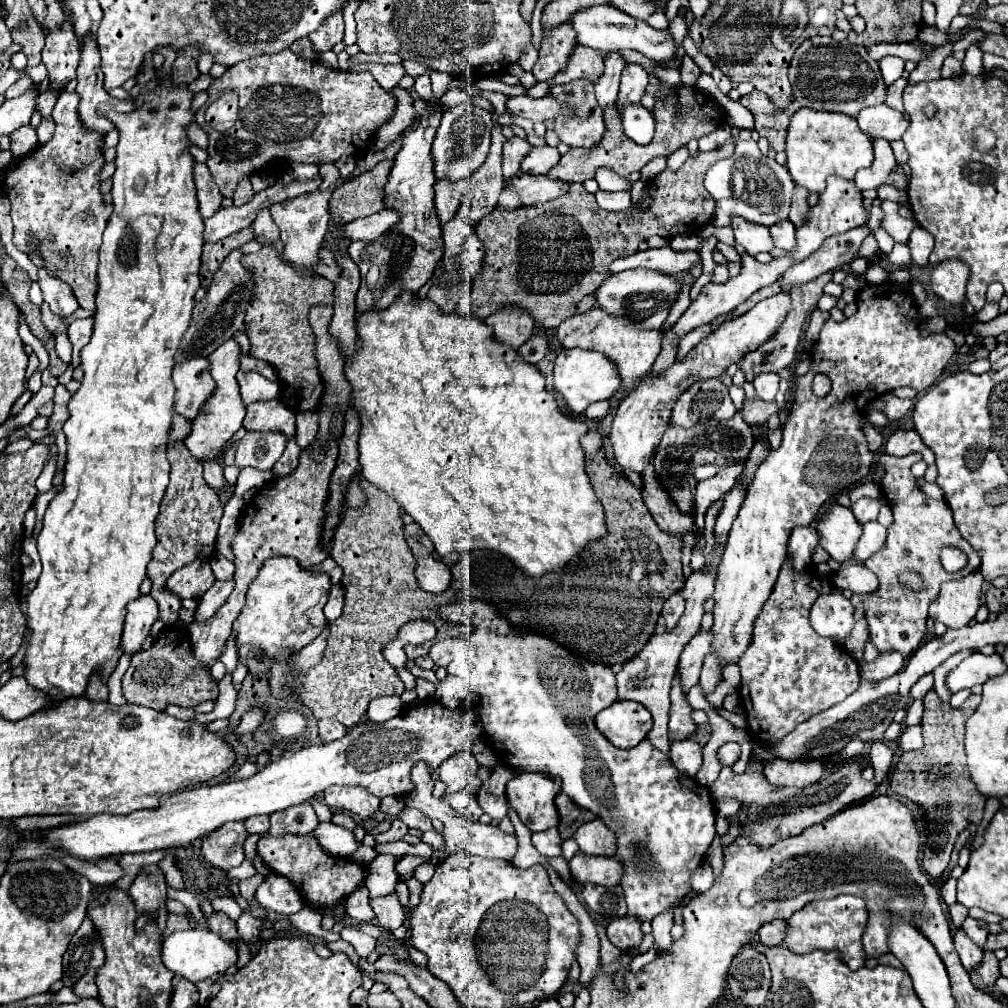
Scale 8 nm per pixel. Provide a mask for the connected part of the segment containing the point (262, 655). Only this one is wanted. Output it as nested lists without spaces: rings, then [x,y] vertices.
[[[273,557],[265,561],[259,577],[247,591],[245,607],[233,621],[239,661],[253,677],[271,673],[277,661],[275,657],[281,651],[297,653],[321,633],[325,625],[323,605],[327,603],[329,587],[331,581],[325,573],[307,573],[299,569],[297,561],[291,557]]]

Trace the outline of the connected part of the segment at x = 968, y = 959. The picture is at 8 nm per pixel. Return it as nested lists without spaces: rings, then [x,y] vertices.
[[[961,929],[955,933],[953,943],[955,943],[955,951],[959,953],[959,959],[961,959],[961,963],[963,963],[963,967],[965,967],[967,971],[975,969],[975,967],[981,963],[983,951],[981,951],[977,945],[973,945],[973,943],[965,937],[965,933],[963,933]]]

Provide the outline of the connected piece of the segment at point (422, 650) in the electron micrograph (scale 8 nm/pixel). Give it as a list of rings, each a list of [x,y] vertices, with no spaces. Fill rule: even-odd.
[[[433,641],[423,643],[423,645],[405,645],[405,647],[403,647],[403,651],[405,651],[407,659],[417,659],[417,657],[421,657],[421,655],[427,655],[431,645],[433,645]]]

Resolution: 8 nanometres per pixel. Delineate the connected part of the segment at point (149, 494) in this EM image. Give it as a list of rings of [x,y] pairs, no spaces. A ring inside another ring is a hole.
[[[173,73],[167,77],[159,75],[159,83],[155,89],[141,91],[133,103],[135,109],[131,113],[115,113],[111,115],[111,123],[115,123],[115,129],[119,131],[119,143],[117,143],[117,159],[115,159],[115,175],[113,175],[113,187],[111,197],[115,203],[115,209],[107,221],[105,233],[103,233],[103,245],[99,251],[99,291],[97,291],[97,311],[95,311],[95,327],[93,337],[85,349],[81,349],[81,369],[83,379],[81,387],[71,395],[69,399],[69,419],[63,425],[63,433],[67,435],[67,463],[65,463],[65,477],[63,487],[57,493],[57,497],[49,503],[45,517],[43,517],[43,529],[37,539],[39,557],[43,563],[43,571],[37,579],[35,589],[27,595],[27,625],[31,629],[29,649],[25,655],[25,679],[35,685],[37,689],[51,695],[51,701],[61,701],[67,697],[79,697],[85,693],[89,675],[95,669],[101,669],[103,679],[107,679],[113,669],[117,667],[117,659],[121,657],[119,641],[123,631],[123,621],[127,613],[127,605],[135,601],[139,593],[139,585],[147,577],[147,565],[151,561],[151,551],[155,547],[155,519],[159,515],[159,503],[163,499],[163,493],[169,485],[169,461],[167,461],[167,441],[169,441],[169,429],[171,419],[175,415],[175,385],[171,381],[171,371],[175,365],[173,355],[177,353],[181,339],[189,327],[191,311],[193,311],[193,297],[199,289],[199,265],[201,265],[201,247],[203,247],[203,217],[197,209],[197,197],[195,197],[195,181],[193,181],[193,155],[189,153],[189,147],[193,145],[189,137],[185,135],[185,129],[189,123],[193,123],[193,111],[191,111],[191,99],[193,93],[187,85],[173,85]],[[137,179],[145,179],[143,187],[137,187]]]

